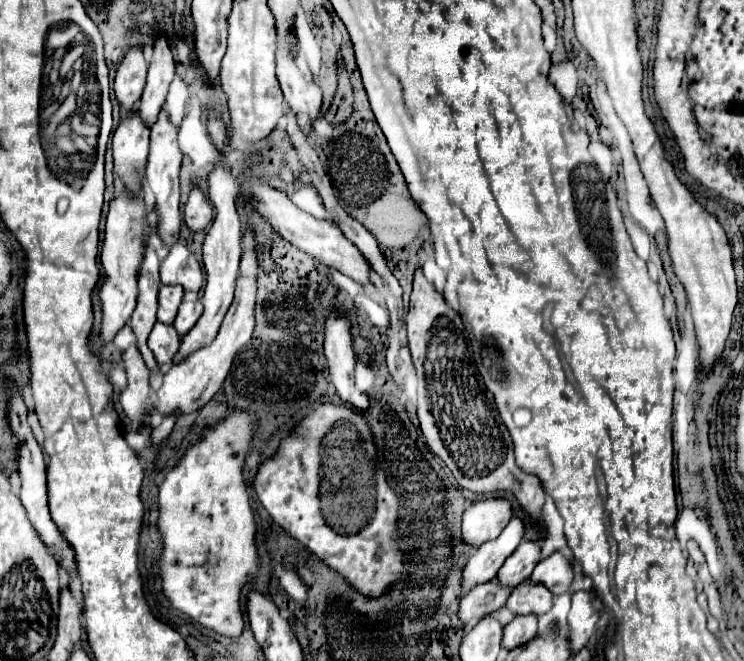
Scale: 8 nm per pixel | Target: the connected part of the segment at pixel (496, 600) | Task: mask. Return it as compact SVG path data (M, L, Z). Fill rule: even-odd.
M496 579L492 583L486 583L484 587L474 587L462 601L460 601L460 623L464 625L464 631L472 629L480 619L494 615L498 609L506 605L510 591L500 587Z

